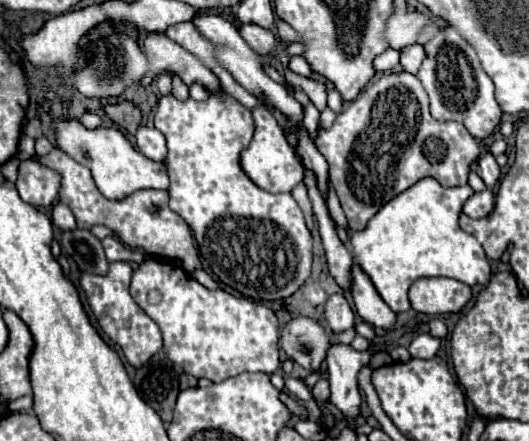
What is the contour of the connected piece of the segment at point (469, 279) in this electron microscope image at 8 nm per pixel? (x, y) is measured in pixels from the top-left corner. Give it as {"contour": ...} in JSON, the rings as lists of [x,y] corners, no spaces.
{"contour":[[[425,178],[389,200],[363,230],[351,232],[357,264],[369,274],[377,292],[393,312],[409,308],[407,290],[417,278],[447,276],[469,286],[489,282],[491,266],[483,246],[475,236],[459,228],[461,208],[469,196],[473,196],[471,186],[445,188],[437,184],[437,180]]]}

